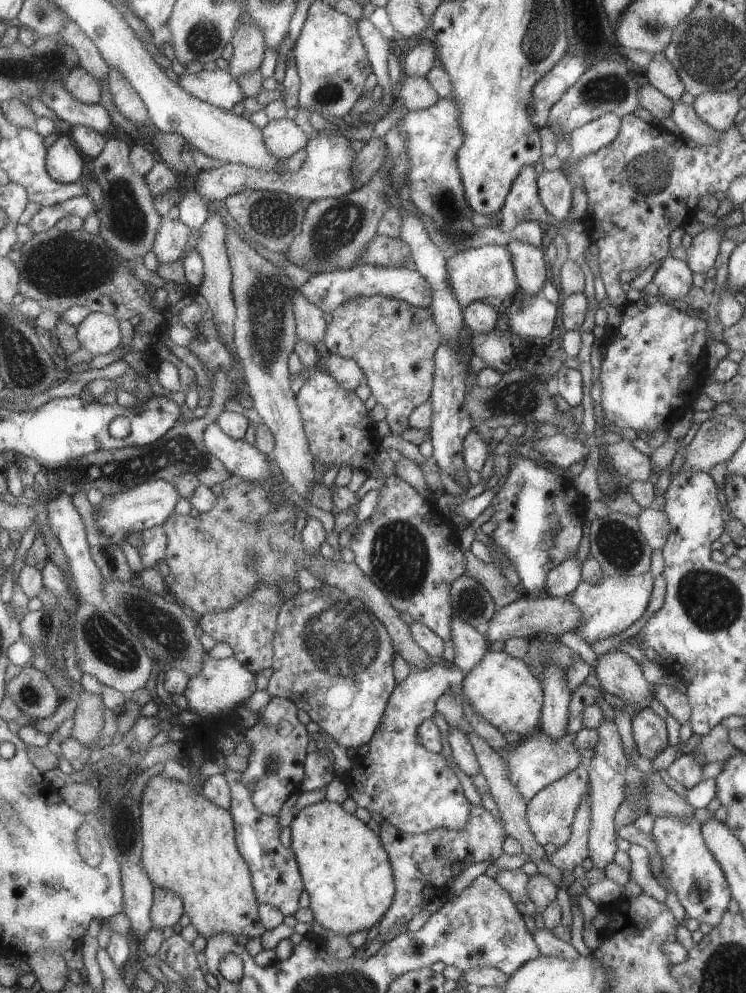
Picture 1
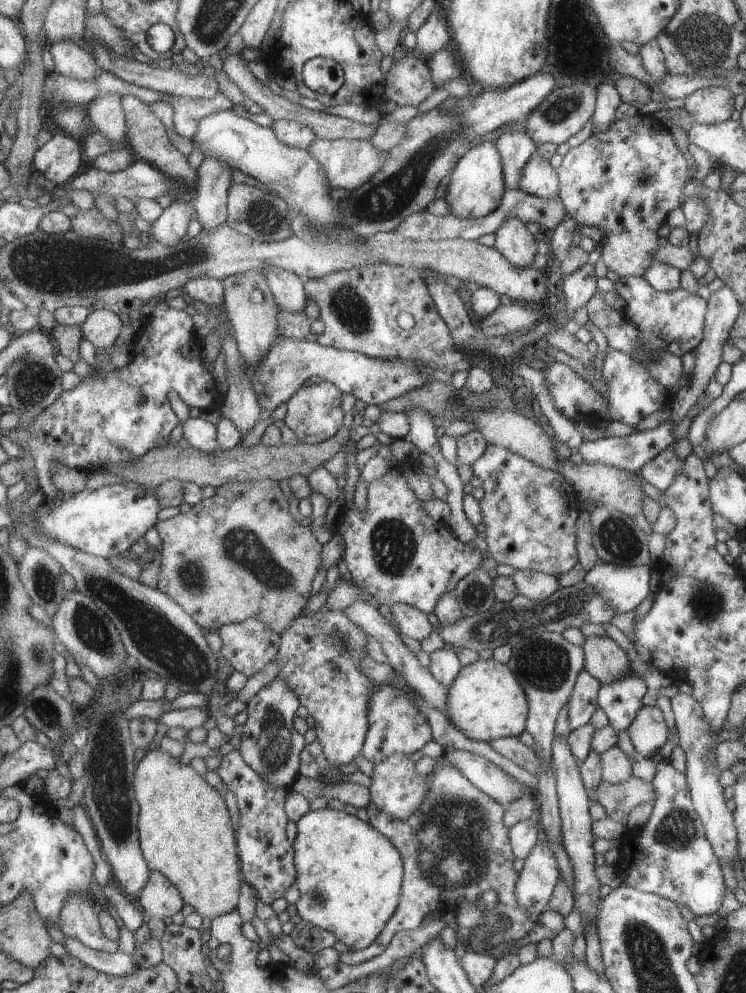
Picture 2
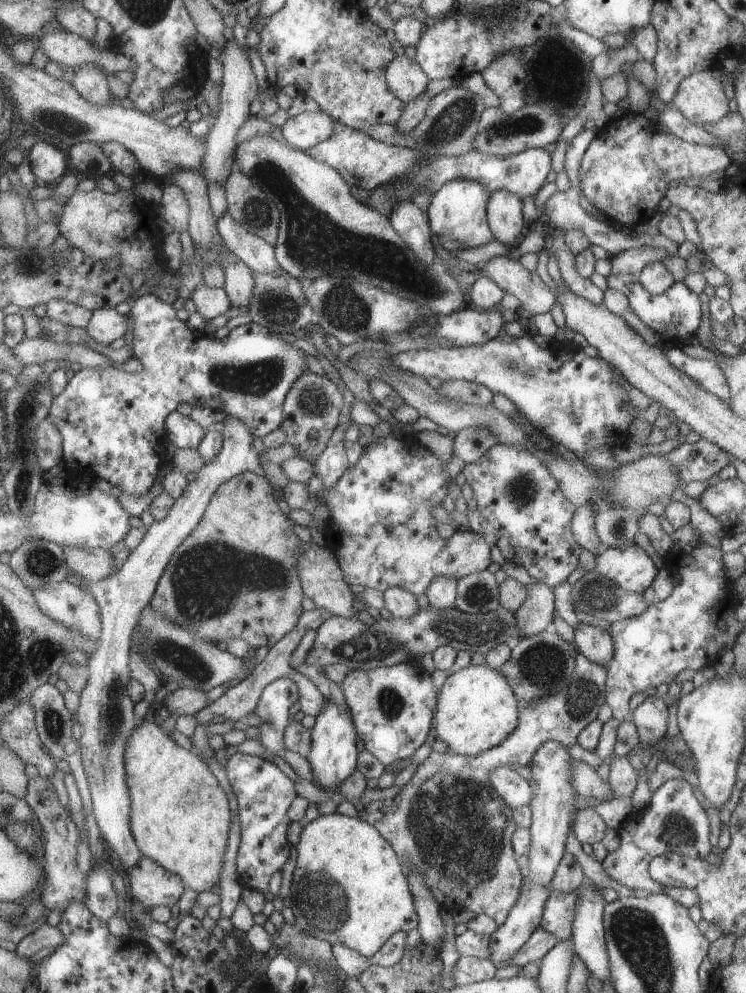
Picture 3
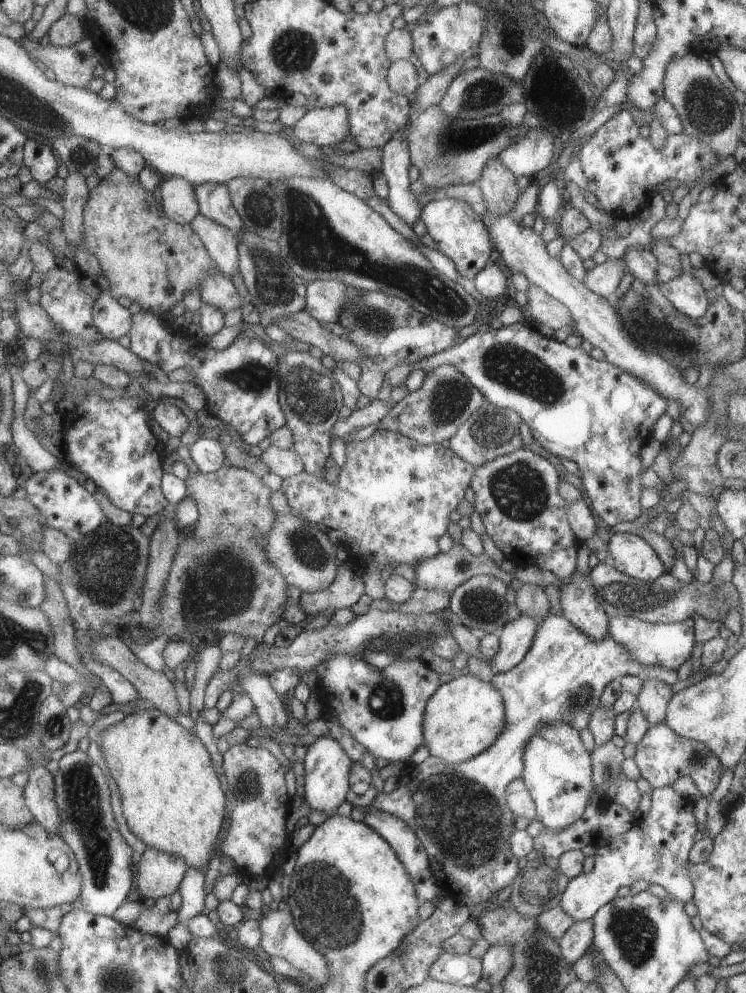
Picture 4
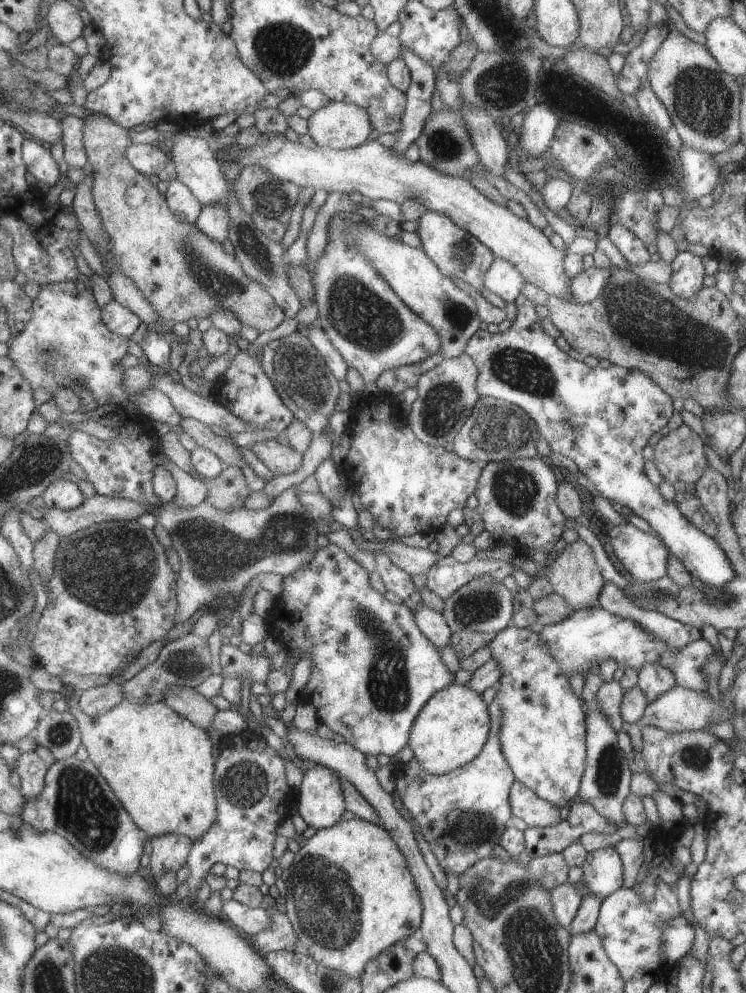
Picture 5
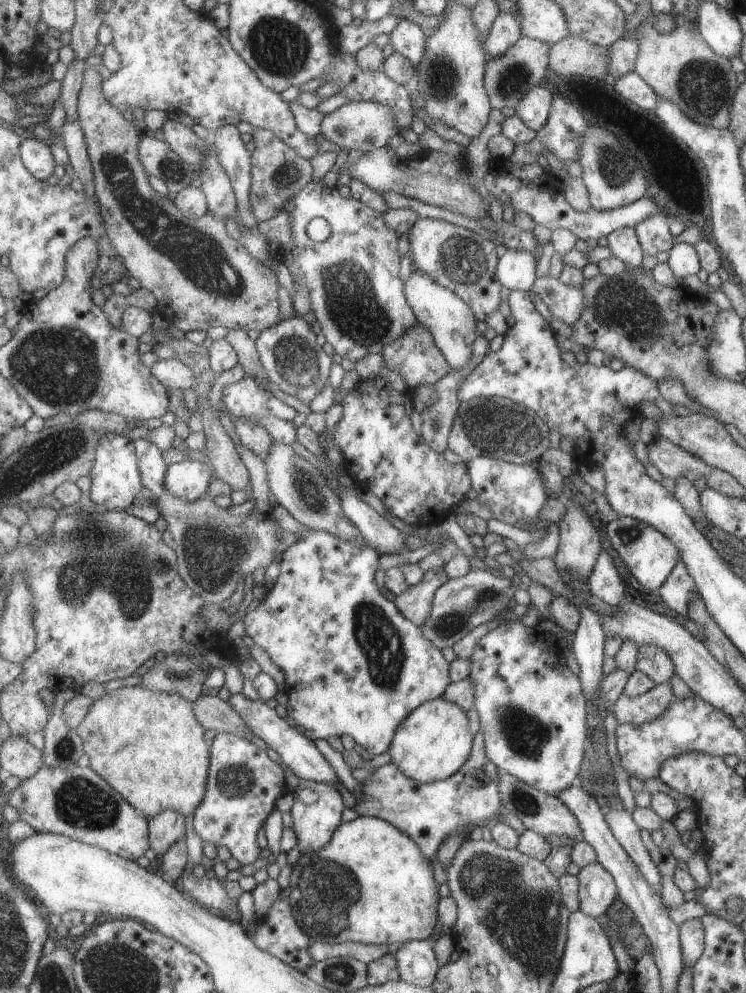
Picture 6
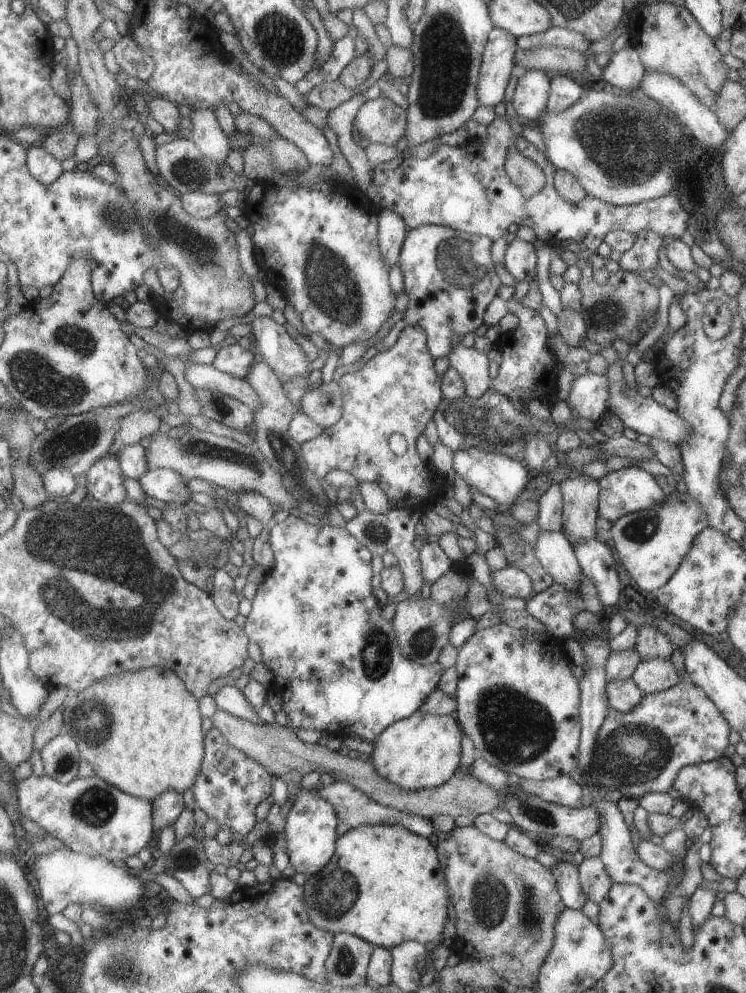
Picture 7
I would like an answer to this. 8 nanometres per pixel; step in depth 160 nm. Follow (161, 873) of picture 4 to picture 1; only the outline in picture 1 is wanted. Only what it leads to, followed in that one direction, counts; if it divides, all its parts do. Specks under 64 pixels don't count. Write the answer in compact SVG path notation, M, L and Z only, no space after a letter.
M154 887L152 893L153 902L149 913L152 926L161 930L165 926L173 926L184 913L181 898L175 892L161 887Z

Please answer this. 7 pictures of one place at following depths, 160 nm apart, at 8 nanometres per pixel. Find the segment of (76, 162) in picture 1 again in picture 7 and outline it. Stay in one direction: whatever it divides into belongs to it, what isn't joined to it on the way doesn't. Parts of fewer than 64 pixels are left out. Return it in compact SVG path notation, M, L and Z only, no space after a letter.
M26 146L26 167L29 174L41 184L48 185L62 173L60 162L41 146Z

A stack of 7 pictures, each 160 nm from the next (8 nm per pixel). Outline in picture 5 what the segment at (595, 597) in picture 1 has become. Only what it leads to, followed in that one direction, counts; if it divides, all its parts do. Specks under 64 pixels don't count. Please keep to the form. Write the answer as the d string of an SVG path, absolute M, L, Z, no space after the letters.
M621 523L611 525L608 537L617 560L639 583L666 575L668 550L657 535Z

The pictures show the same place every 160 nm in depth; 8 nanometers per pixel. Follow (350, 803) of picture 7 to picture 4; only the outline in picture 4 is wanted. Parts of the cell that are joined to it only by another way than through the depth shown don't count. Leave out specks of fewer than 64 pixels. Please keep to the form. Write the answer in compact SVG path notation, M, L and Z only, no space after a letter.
M549 613L545 615L542 618L542 621L536 626L535 634L533 635L531 646L529 647L527 654L524 654L524 657L511 670L504 673L497 673L496 675L494 674L490 679L490 685L498 691L499 696L503 701L505 719L504 729L501 730L499 736L497 736L497 738L491 743L491 746L488 746L487 749L483 750L483 752L479 753L477 756L454 765L448 765L447 763L440 761L438 758L431 757L429 755L419 764L407 764L402 768L401 778L399 779L397 788L394 788L390 793L377 793L371 805L359 808L355 808L355 806L353 806L349 817L351 817L354 821L362 821L364 812L369 807L375 807L387 814L392 814L397 818L403 819L403 822L406 822L407 826L409 826L411 830L415 831L417 838L421 841L429 860L429 864L431 864L431 870L433 870L435 878L439 879L436 884L439 886L439 889L442 890L443 894L445 894L445 897L452 898L455 902L465 905L467 908L475 906L475 904L481 904L481 902L489 898L491 892L499 892L499 890L511 883L519 870L517 868L518 858L515 858L515 855L511 852L509 846L509 836L511 836L511 833L515 830L513 828L513 819L515 816L507 806L505 789L509 782L521 776L522 748L527 742L527 739L538 729L538 726L541 726L543 723L549 721L554 721L555 719L563 719L564 721L567 721L577 732L579 732L582 728L587 726L591 712L595 710L595 707L600 705L600 694L603 687L611 679L620 678L625 674L635 676L635 678L639 678L641 681L647 679L659 679L669 685L677 682L676 670L666 669L660 664L640 665L623 645L620 645L618 642L615 642L615 639L612 639L611 635L607 634L600 639L592 639L589 638L581 629L576 629L576 626L573 626L571 622L562 615L562 613Z

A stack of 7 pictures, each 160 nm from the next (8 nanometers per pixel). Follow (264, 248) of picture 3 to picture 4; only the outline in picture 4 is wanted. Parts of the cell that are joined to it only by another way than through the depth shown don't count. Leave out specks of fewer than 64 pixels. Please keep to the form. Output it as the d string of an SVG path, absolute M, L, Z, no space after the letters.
M206 182L192 187L198 202L198 212L227 227L236 238L243 226L224 183Z

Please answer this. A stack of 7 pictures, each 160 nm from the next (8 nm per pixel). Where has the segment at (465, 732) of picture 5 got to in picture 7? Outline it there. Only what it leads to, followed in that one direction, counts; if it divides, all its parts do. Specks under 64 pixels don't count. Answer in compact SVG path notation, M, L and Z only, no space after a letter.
M417 710L408 717L392 722L378 734L370 753L373 770L377 773L377 776L403 790L430 789L439 786L455 775L455 770L459 767L461 750L459 741L462 736L460 726L453 715L422 714Z

